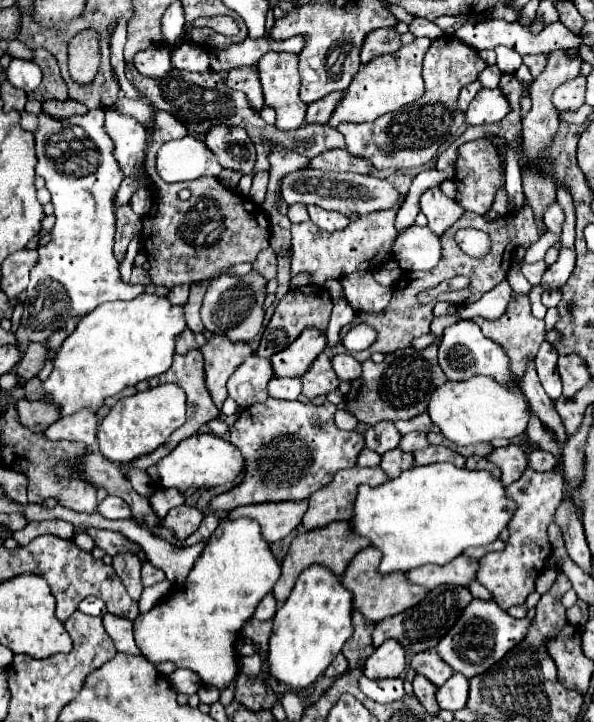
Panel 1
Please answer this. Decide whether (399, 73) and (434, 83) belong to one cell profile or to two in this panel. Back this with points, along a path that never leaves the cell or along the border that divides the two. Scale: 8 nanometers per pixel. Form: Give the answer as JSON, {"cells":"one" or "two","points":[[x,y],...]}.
{"cells":"two","points":[[372,121],[383,114],[398,110],[401,106],[405,106],[405,104],[413,103],[423,96],[424,80],[422,77],[422,65],[432,41]]}

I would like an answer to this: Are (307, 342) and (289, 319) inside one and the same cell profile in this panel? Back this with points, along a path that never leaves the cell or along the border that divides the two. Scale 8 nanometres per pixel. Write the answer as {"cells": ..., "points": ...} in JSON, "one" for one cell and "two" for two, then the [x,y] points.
{"cells":"two","points":[[270,359],[277,355],[277,352],[281,352],[281,350],[293,344],[301,335],[301,332],[305,331],[305,328],[317,327],[325,333]]}

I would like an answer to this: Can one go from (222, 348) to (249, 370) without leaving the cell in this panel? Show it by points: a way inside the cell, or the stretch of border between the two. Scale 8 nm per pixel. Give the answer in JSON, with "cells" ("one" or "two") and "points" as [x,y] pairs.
{"cells":"two","points":[[228,397],[227,382],[229,378],[242,364],[242,361],[249,359],[255,354]]}

